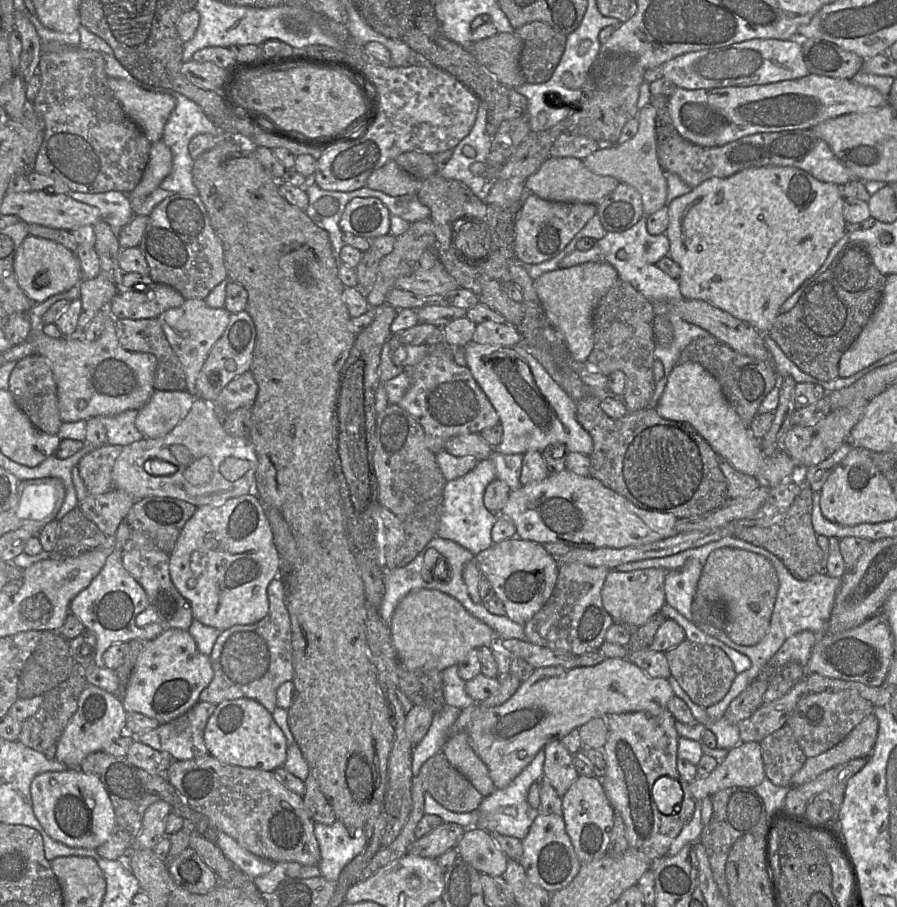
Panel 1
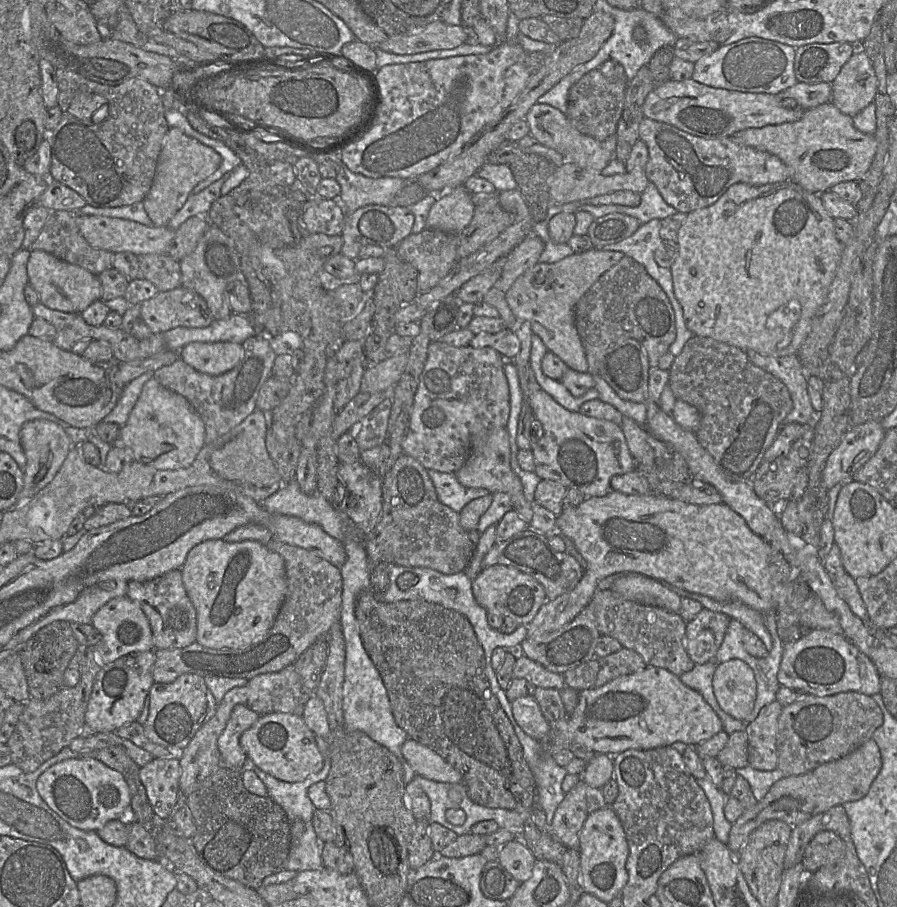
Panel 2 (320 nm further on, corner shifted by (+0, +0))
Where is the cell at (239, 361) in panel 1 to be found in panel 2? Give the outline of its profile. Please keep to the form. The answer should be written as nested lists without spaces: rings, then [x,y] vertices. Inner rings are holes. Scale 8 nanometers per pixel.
[[[256,333],[241,345],[243,347],[242,360],[232,370],[218,376],[199,372],[180,358],[153,373],[153,378],[165,388],[185,397],[199,414],[206,431],[204,445],[228,433],[257,409],[259,390],[272,375],[276,353],[269,337]]]

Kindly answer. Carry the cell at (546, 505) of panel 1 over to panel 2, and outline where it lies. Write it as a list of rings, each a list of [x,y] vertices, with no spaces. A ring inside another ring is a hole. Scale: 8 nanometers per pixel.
[[[612,490],[605,496],[601,497],[586,497],[583,502],[574,507],[563,508],[563,511],[556,518],[556,532],[572,540],[578,552],[586,561],[586,568],[584,569],[583,576],[578,584],[571,590],[568,591],[553,600],[546,600],[541,606],[534,619],[526,626],[527,627],[527,638],[539,637],[544,633],[549,633],[560,629],[562,626],[570,623],[585,607],[587,607],[592,601],[594,594],[598,589],[598,583],[603,578],[616,573],[639,573],[662,583],[693,592],[708,596],[716,601],[730,601],[739,600],[747,606],[764,613],[768,610],[773,609],[776,614],[778,608],[785,608],[790,606],[796,615],[796,622],[799,627],[804,629],[825,629],[836,634],[842,634],[843,629],[840,625],[838,618],[829,612],[821,599],[814,594],[808,585],[797,577],[793,570],[793,579],[787,582],[774,582],[773,578],[769,573],[769,557],[771,553],[771,546],[760,536],[755,534],[747,525],[746,521],[732,510],[728,505],[713,504],[713,505],[695,505],[685,503],[683,501],[674,499],[670,496],[663,496],[660,494],[649,494],[649,495],[626,495],[618,491]]]

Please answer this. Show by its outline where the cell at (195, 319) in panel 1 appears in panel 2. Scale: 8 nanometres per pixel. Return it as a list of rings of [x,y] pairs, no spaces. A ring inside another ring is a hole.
[[[192,342],[179,351],[179,357],[199,372],[218,376],[239,364],[243,347],[234,342]]]

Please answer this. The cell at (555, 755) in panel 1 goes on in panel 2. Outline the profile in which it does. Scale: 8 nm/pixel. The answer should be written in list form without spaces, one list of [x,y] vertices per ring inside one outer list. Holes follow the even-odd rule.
[[[582,779],[558,805],[550,832],[567,848],[579,851],[579,833],[590,813],[608,805],[599,788],[587,785]]]

